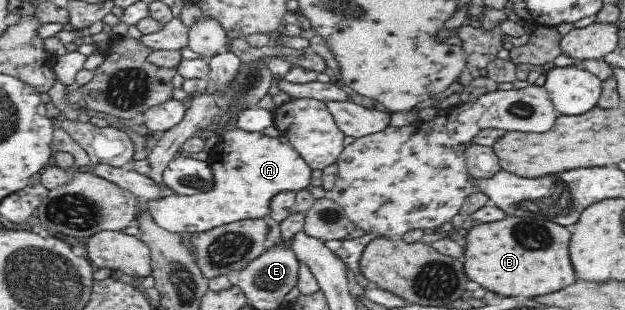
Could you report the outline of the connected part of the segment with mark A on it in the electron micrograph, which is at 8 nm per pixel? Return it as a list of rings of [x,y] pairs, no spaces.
[[[239,128],[229,130],[208,152],[206,161],[213,174],[213,185],[203,194],[186,196],[184,198],[175,193],[165,195],[159,199],[148,200],[148,212],[159,227],[171,233],[193,234],[201,233],[219,226],[226,226],[233,222],[246,219],[269,219],[271,215],[270,201],[281,192],[305,189],[310,185],[312,169],[307,162],[288,143],[281,143],[277,137],[270,137],[263,132],[249,132]]]

